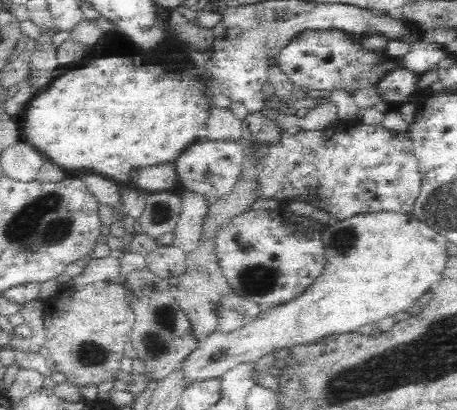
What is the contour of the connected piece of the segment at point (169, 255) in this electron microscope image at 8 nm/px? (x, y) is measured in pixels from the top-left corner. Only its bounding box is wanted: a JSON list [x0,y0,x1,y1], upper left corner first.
[146,244,186,280]

